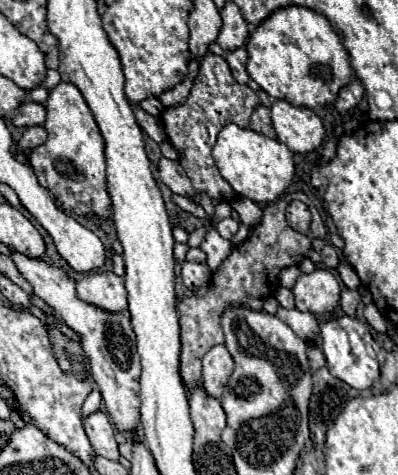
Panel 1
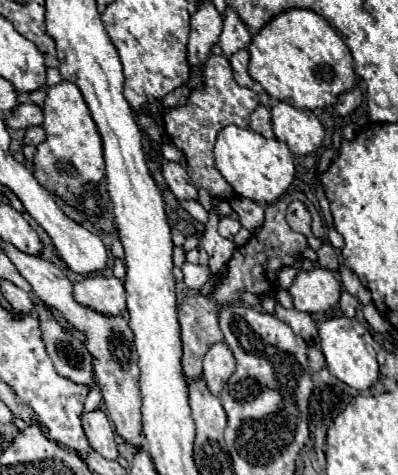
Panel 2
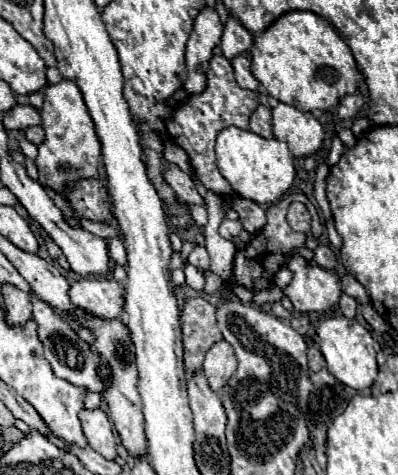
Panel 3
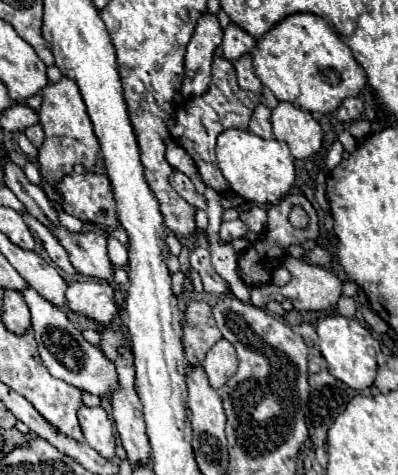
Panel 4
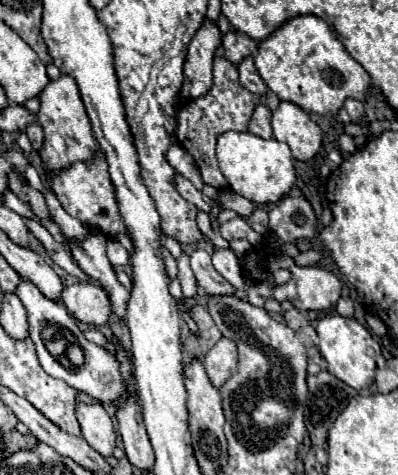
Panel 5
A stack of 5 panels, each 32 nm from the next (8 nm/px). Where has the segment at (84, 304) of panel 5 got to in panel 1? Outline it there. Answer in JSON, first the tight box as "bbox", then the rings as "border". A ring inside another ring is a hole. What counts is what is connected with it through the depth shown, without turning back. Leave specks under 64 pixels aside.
{"bbox":[76,272,128,312],"border":[[[90,272],[76,284],[78,298],[108,312],[122,312],[128,308],[124,278],[114,272]]]}

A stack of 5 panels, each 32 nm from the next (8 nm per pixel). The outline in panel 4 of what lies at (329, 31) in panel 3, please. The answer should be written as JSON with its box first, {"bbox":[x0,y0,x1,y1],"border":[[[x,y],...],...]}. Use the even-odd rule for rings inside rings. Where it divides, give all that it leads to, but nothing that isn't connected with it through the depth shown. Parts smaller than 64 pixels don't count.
{"bbox":[252,12,366,112],"border":[[[310,12],[290,14],[260,36],[252,60],[256,76],[280,102],[296,104],[306,112],[334,112],[344,98],[360,96],[366,86],[366,72],[354,60],[350,48],[324,18]]]}

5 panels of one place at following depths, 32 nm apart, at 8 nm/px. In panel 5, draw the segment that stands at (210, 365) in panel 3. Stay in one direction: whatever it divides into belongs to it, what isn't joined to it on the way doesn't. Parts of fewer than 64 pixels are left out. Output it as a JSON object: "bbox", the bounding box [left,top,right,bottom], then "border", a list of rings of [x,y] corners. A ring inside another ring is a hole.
{"bbox":[204,338,238,388],"border":[[[220,338],[210,352],[204,358],[204,368],[206,374],[210,378],[210,382],[220,388],[234,372],[236,372],[236,364],[238,364],[238,352],[236,352],[236,344],[228,338]]]}

